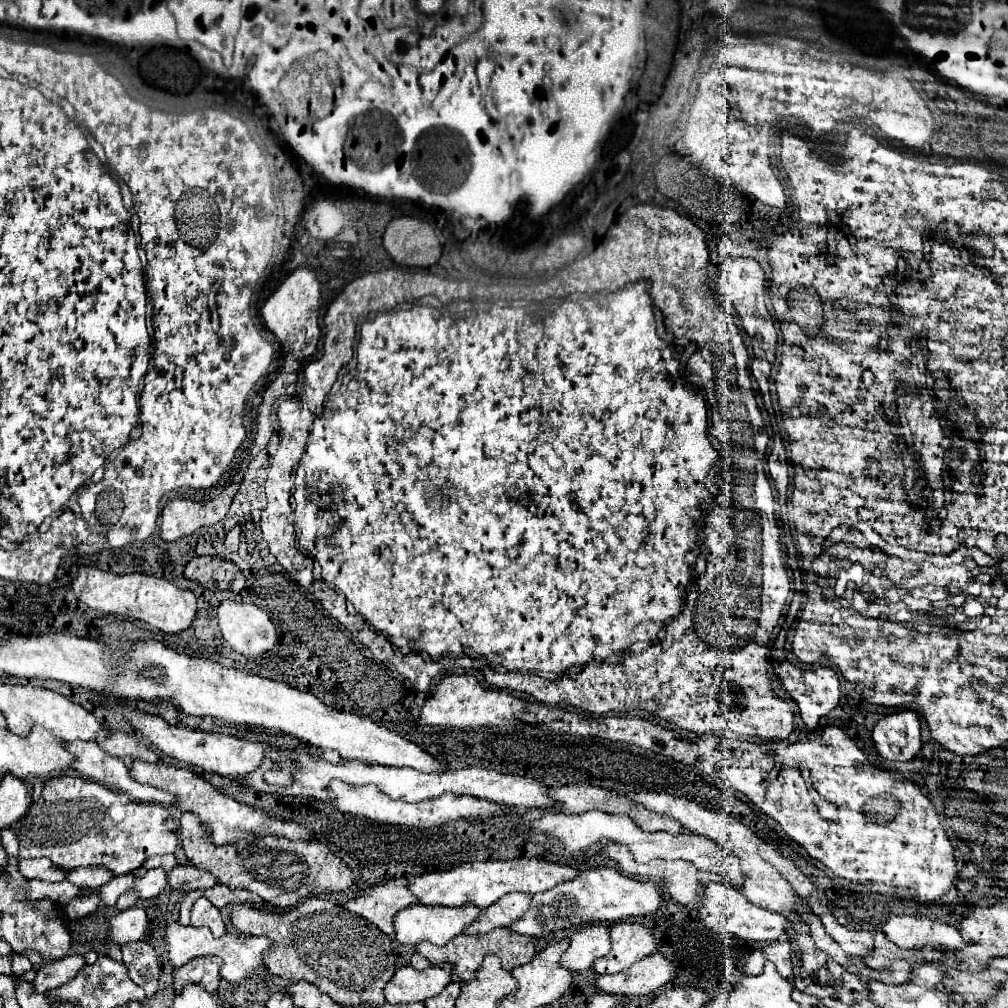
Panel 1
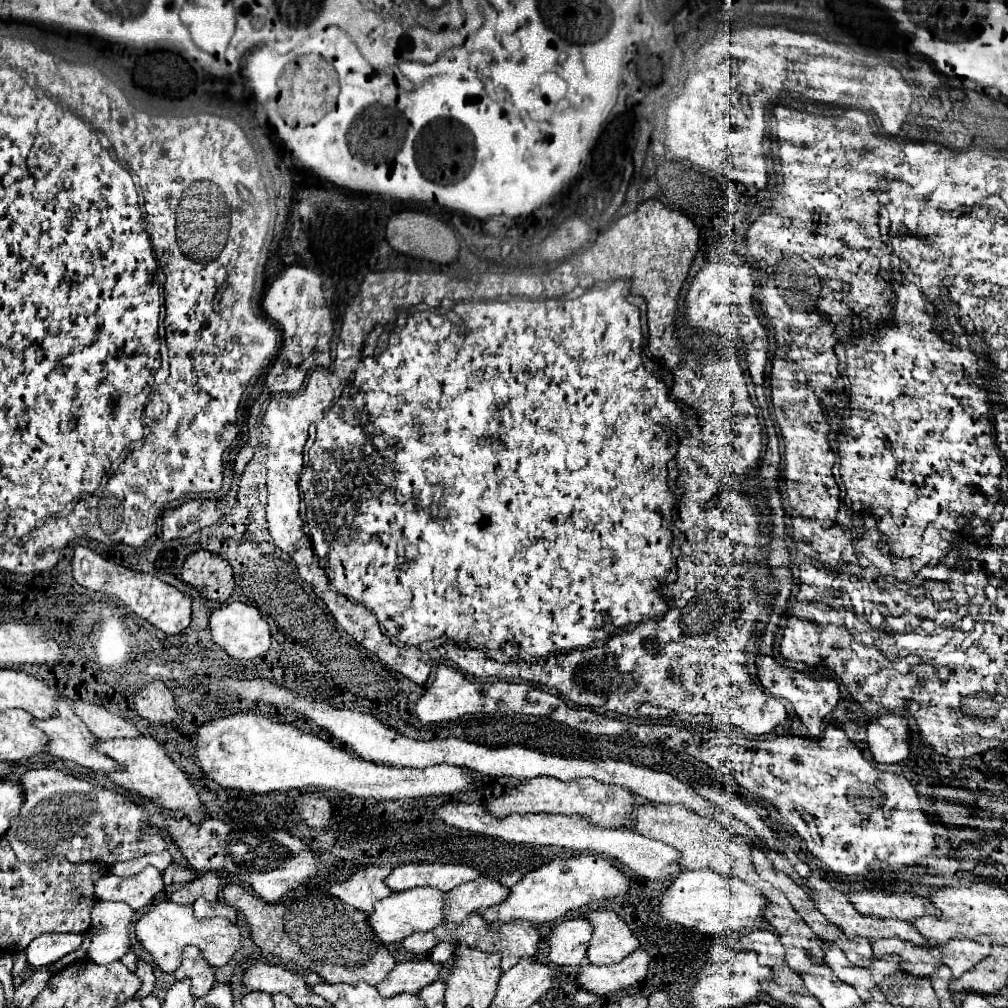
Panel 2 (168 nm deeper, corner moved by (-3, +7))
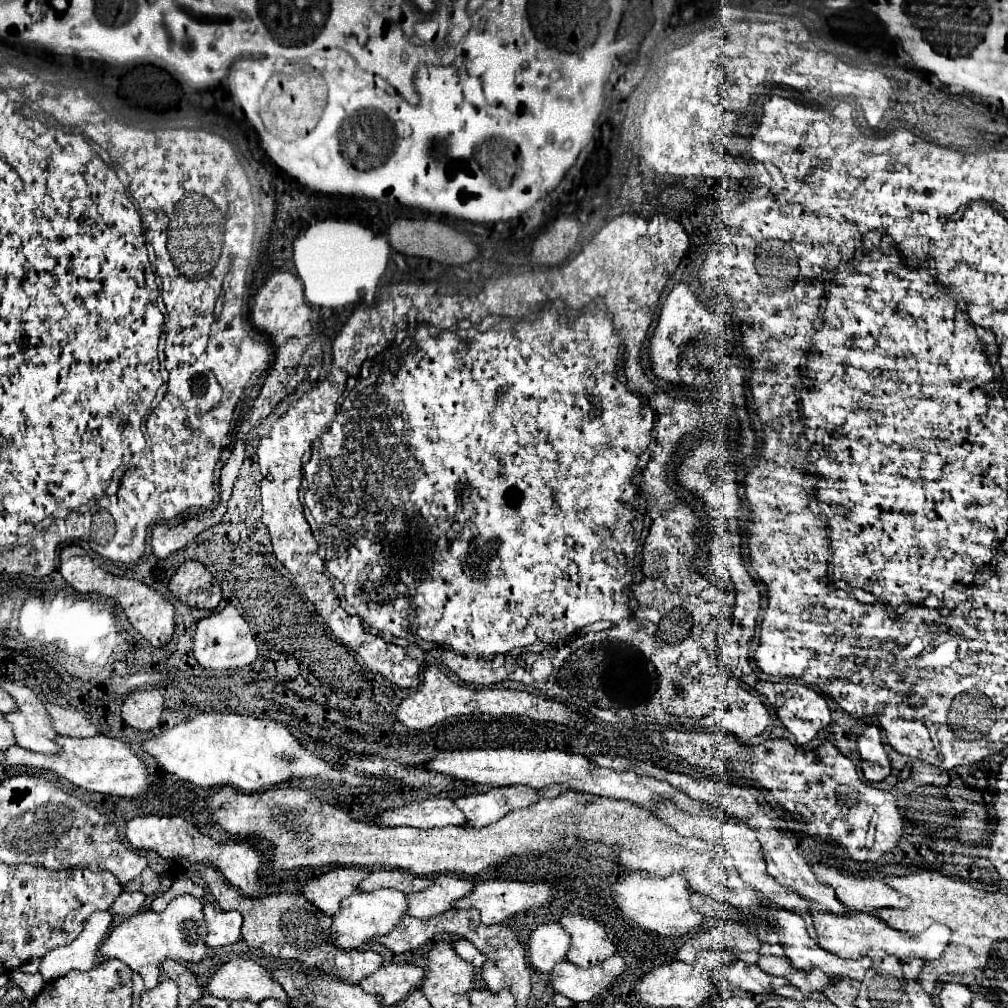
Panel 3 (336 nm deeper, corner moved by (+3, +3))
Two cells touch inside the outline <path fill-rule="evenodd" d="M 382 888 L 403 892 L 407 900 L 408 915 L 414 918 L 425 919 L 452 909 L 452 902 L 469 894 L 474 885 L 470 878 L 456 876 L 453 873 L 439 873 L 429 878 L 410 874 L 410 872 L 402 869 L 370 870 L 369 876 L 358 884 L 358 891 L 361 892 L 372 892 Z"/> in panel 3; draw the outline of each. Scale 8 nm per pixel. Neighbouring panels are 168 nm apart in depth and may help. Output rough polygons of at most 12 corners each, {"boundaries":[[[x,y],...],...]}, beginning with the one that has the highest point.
{"boundaries":[[[402,869],[370,870],[358,891],[382,888],[404,895],[430,886],[431,878]],[[453,873],[432,876],[430,886],[406,894],[408,915],[430,918],[474,888]]]}

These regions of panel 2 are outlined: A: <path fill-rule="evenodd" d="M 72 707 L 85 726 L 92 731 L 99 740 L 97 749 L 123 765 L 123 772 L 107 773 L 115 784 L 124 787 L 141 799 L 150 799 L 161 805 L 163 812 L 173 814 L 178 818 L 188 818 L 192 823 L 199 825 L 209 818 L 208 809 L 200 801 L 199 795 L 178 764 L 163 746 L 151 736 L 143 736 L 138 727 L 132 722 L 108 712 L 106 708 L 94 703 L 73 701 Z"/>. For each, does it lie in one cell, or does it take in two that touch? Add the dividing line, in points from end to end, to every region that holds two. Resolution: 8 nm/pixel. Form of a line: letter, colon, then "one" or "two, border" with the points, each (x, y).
A: two, border (142, 736), (118, 737), (99, 741)

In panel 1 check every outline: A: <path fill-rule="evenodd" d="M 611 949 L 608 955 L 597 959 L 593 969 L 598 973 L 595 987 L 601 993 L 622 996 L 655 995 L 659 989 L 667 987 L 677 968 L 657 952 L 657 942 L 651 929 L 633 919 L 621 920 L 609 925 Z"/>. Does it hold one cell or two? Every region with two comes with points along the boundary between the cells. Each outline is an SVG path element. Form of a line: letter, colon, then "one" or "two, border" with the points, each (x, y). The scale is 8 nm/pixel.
A: two, border (656, 952), (636, 960), (618, 972), (598, 974)

